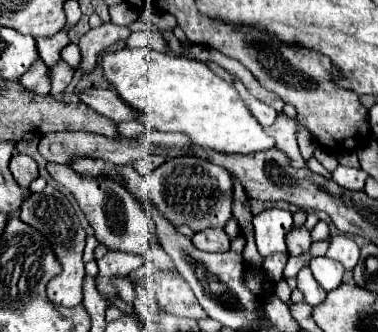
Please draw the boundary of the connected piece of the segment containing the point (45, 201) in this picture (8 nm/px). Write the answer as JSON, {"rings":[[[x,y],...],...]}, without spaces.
{"rings":[[[33,194],[31,198],[27,198],[21,204],[19,218],[25,224],[37,228],[41,234],[47,236],[47,240],[53,246],[53,252],[57,254],[57,258],[63,266],[63,272],[59,276],[55,276],[47,286],[49,300],[53,300],[53,304],[57,304],[57,306],[77,306],[77,304],[81,304],[83,302],[81,284],[83,284],[83,276],[85,276],[85,268],[83,268],[85,230],[81,228],[71,202],[63,194]]]}

